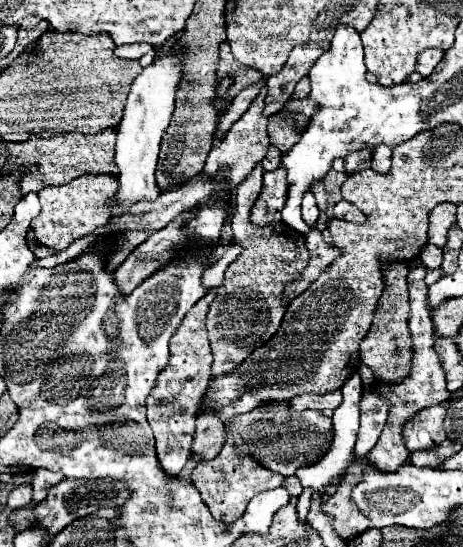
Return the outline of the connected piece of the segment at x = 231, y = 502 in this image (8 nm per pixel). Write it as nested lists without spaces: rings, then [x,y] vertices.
[[[227,438],[221,452],[217,454],[217,458],[213,458],[209,462],[203,460],[203,462],[197,464],[197,468],[191,474],[191,480],[195,488],[199,490],[203,502],[207,504],[209,512],[217,520],[231,524],[231,522],[235,522],[243,516],[243,512],[245,512],[245,508],[247,508],[247,504],[251,502],[253,496],[257,496],[259,492],[281,486],[283,476],[277,474],[277,472],[265,470],[261,464],[253,462],[251,458],[239,460],[237,454],[233,454],[233,440]]]

